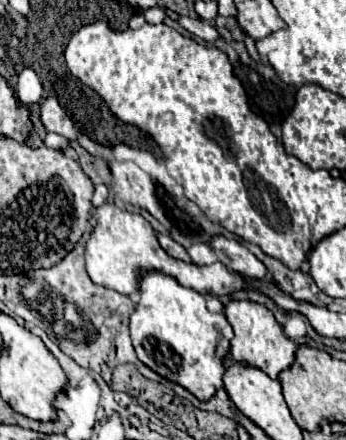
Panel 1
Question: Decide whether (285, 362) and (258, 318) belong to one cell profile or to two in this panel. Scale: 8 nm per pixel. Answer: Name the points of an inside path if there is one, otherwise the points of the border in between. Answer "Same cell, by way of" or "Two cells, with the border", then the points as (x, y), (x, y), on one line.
Same cell, by way of (280, 348)

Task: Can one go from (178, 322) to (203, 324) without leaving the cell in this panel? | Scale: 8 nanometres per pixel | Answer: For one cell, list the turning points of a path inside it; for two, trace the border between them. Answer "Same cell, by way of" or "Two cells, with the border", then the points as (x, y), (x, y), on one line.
Same cell, by way of (191, 325)

